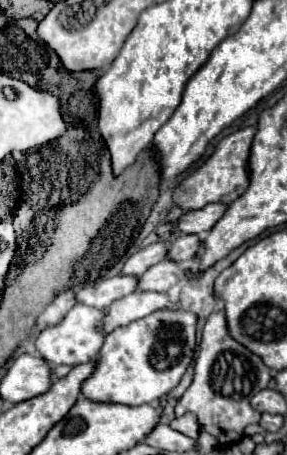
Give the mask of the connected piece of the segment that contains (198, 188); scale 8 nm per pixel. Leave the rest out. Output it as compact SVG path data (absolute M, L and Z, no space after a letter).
M248 126L248 128L242 128L242 130L222 138L216 144L212 156L206 162L202 162L198 168L194 168L176 186L176 190L172 194L174 204L180 206L182 210L200 210L200 208L204 208L206 204L212 204L212 202L232 204L248 186L246 166L248 166L248 152L250 152L250 144L252 144L254 132L256 132L256 128Z

